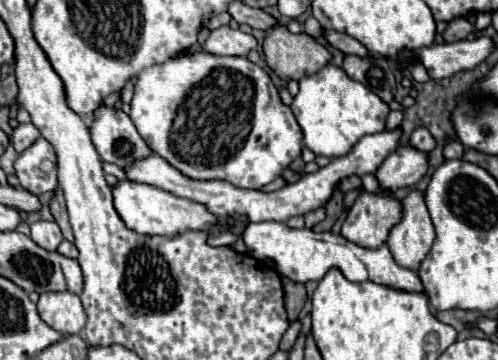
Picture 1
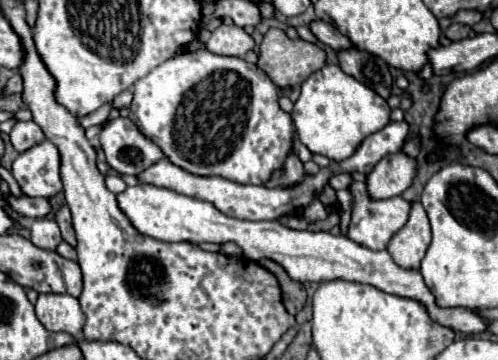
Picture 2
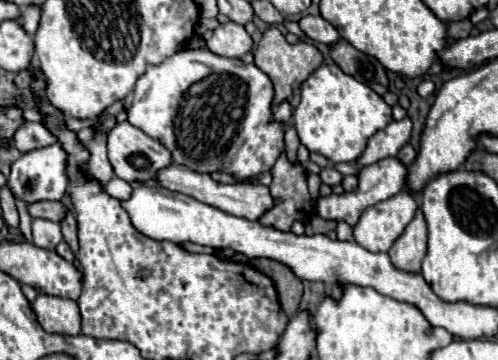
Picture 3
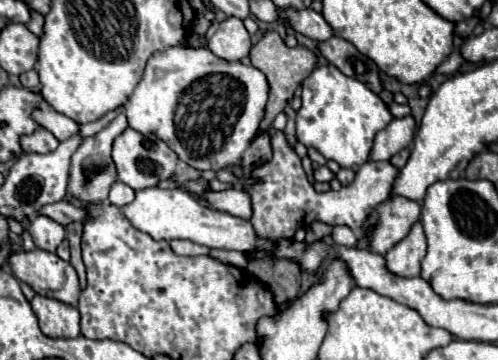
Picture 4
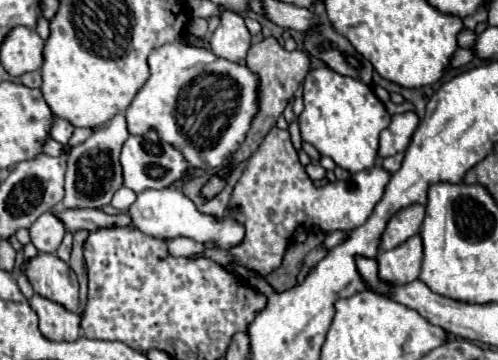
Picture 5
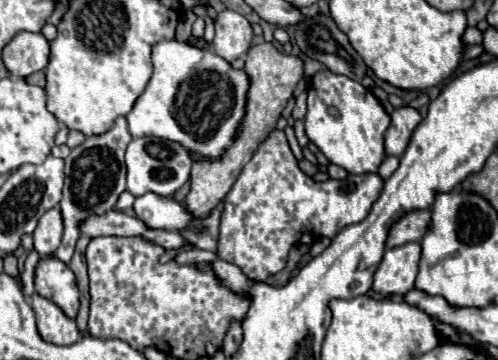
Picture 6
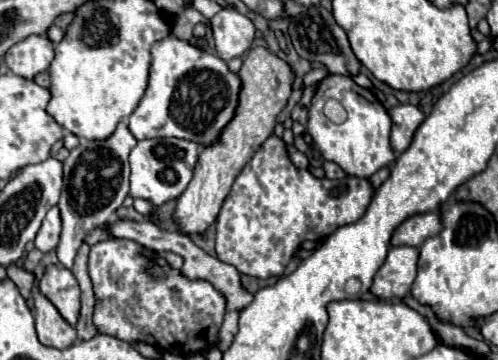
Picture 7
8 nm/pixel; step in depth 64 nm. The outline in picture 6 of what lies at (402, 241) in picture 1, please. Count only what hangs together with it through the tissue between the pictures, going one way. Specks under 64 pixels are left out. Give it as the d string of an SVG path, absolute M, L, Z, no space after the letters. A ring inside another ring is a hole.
M418 242L388 248L374 274L372 290L378 294L384 294L384 296L408 294L412 290L416 274L418 274L418 260L420 260Z

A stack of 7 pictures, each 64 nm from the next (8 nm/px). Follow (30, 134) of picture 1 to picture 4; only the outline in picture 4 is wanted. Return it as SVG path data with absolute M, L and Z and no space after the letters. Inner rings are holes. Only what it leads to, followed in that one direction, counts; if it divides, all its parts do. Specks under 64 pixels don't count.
M44 128L36 130L32 136L24 136L22 138L22 148L28 152L40 152L46 154L48 150L54 152L58 148L58 140Z

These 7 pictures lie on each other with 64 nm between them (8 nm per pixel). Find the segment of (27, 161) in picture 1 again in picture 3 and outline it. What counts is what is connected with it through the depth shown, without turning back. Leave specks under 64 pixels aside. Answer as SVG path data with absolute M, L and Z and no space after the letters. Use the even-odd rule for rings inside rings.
M62 144L26 152L12 164L12 172L8 176L8 188L12 196L16 200L22 200L26 206L42 200L62 200L68 188L66 168L68 168L68 152L62 148Z

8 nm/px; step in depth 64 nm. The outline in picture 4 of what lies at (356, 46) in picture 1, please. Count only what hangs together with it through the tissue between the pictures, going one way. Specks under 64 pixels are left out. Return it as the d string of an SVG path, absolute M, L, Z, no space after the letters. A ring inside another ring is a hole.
M278 8L278 14L284 20L288 20L288 24L296 32L300 32L300 34L312 38L312 40L328 40L334 34L332 28L328 26L328 22L322 18L322 14L318 14L318 12L310 10L310 8L304 8L304 10Z

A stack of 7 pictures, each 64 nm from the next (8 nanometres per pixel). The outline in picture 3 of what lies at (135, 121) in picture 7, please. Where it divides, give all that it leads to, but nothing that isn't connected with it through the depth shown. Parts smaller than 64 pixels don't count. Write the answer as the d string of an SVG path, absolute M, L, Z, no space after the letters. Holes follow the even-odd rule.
M208 48L178 50L164 62L148 66L138 78L128 108L128 122L152 138L158 138L170 152L176 164L184 164L196 172L224 170L236 178L250 178L266 172L284 150L284 124L270 122L274 88L270 78L254 64L222 58Z

